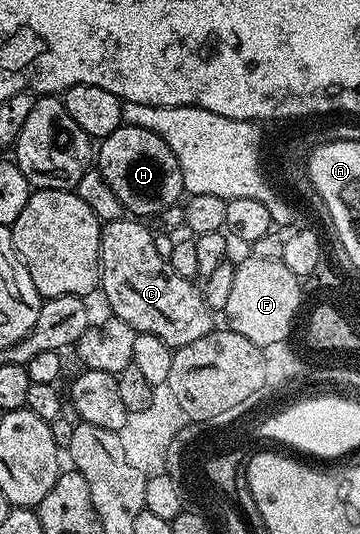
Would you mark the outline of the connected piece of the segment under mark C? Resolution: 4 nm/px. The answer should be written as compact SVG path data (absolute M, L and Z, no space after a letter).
M122 219L101 226L99 289L105 292L108 312L138 333L155 335L170 347L195 343L214 329L214 310L206 303L204 292L198 286L196 289L190 278L175 272L167 258L159 254L155 236L145 225L137 219Z

